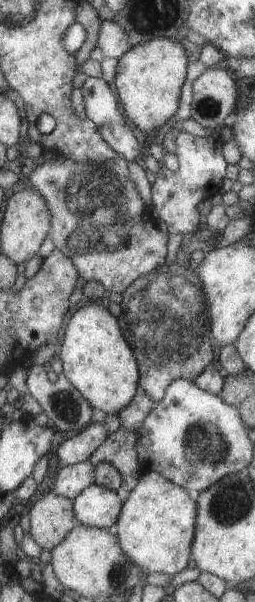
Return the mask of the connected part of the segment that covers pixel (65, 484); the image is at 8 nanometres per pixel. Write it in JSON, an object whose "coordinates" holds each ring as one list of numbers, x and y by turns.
{"coordinates":[[89,460,65,465,58,470,51,492,72,501,76,495,93,483,94,469,95,466]]}

